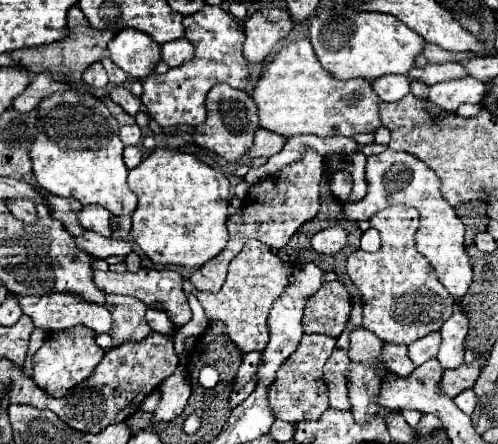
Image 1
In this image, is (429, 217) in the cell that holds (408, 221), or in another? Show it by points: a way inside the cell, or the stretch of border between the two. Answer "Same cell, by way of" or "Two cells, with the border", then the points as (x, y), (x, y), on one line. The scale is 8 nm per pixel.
Two cells, with the border (383, 210), (390, 208), (391, 206), (401, 205), (416, 208), (419, 211), (420, 225), (417, 233), (415, 234), (415, 246), (417, 248)

